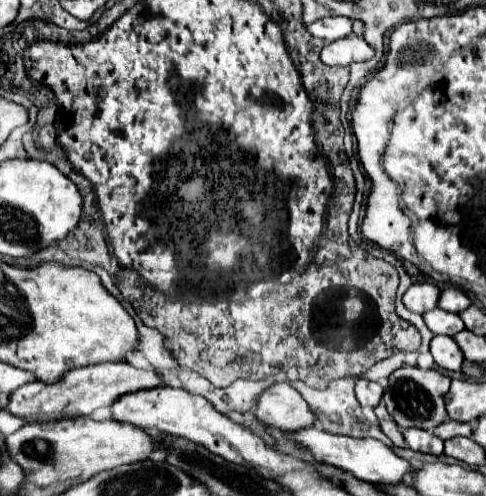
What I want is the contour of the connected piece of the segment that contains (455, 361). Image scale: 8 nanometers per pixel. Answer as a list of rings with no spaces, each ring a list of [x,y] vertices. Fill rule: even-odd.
[[[434,336],[430,342],[430,352],[434,356],[434,362],[444,370],[460,370],[462,366],[462,352],[456,346],[456,342],[448,336]]]

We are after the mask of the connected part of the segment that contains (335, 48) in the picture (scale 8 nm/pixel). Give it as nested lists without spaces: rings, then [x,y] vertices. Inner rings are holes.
[[[346,36],[336,42],[330,42],[320,52],[320,60],[326,66],[350,66],[352,62],[364,62],[374,56],[374,50],[370,44],[366,44],[364,38],[358,36]]]

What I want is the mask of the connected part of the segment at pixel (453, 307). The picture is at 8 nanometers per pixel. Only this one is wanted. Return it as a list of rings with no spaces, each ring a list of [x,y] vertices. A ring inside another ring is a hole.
[[[446,286],[442,290],[442,294],[440,294],[438,306],[442,310],[446,310],[446,312],[456,312],[458,314],[458,312],[462,312],[462,310],[466,310],[470,306],[470,298],[462,290],[458,290],[454,286]]]

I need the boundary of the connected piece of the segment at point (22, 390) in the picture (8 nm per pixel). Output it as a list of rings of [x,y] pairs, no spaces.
[[[102,362],[94,366],[68,370],[54,384],[36,380],[36,382],[20,386],[16,392],[8,396],[8,410],[16,416],[22,416],[28,422],[38,414],[58,414],[58,412],[92,414],[100,406],[112,406],[112,400],[118,400],[124,394],[132,394],[138,390],[150,390],[156,386],[166,386],[166,384],[154,370],[140,370],[140,368],[130,366],[128,362]]]

